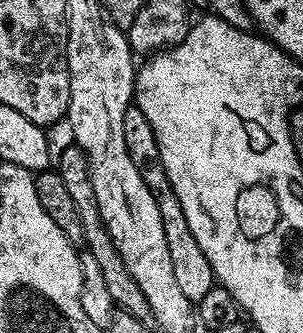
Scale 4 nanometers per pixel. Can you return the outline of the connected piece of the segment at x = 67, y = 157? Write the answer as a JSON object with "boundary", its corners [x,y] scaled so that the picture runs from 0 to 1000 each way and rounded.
{"boundary":[[[224,432],[198,462],[191,453],[188,508],[205,547],[215,550],[215,568],[228,574],[228,592],[241,601],[241,613],[254,613],[254,649],[267,649],[284,760],[304,763],[320,778],[347,853],[360,865],[360,889],[373,889],[383,922],[396,934],[419,934],[449,949],[495,946],[498,928],[479,901],[479,889],[465,889],[465,865],[452,865],[439,829],[426,829],[426,805],[413,805],[413,781],[399,781],[360,697],[340,682],[300,550],[300,502],[287,492],[287,471],[274,447],[264,438]]]}

